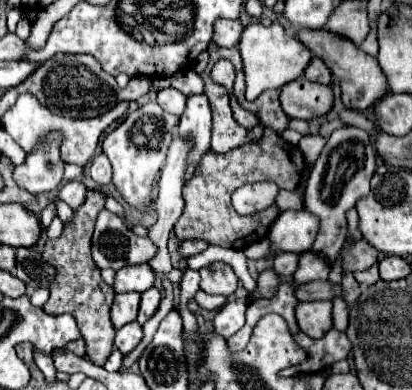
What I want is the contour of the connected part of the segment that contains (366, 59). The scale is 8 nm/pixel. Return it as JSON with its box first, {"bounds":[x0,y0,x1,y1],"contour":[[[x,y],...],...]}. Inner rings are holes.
{"bounds":[298,29,388,111],"contour":[[[300,29],[298,31],[298,39],[316,55],[320,57],[326,67],[332,71],[334,81],[340,85],[342,89],[342,103],[346,109],[354,109],[354,111],[368,111],[372,109],[386,93],[388,93],[388,83],[386,77],[382,73],[382,69],[378,67],[378,61],[370,55],[366,55],[364,51],[360,51],[354,43],[350,43],[348,39],[342,39],[338,35],[332,35],[328,31],[310,31],[310,29]]]}

